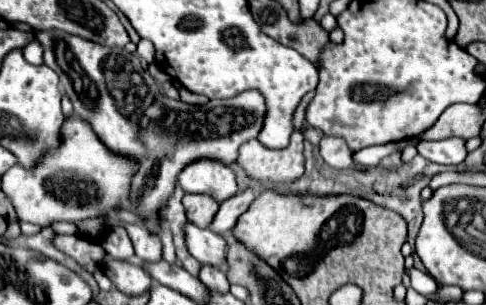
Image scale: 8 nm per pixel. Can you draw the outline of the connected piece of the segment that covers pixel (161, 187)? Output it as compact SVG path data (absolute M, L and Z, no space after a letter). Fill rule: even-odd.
M35 31L35 39L45 49L45 65L49 65L61 77L61 83L73 103L75 113L91 123L93 131L111 151L131 155L141 163L131 183L131 205L137 205L139 213L157 213L161 207L167 207L167 201L173 195L177 183L177 175L185 165L201 157L211 157L227 165L235 163L235 159L239 157L239 147L247 139L255 139L263 129L263 115L267 107L259 91L243 91L241 95L235 95L231 99L209 101L205 105L187 105L179 99L169 99L161 95L155 83L149 79L147 71L141 67L135 53L127 53L121 47L99 45L65 31ZM55 49L69 49L71 59L63 59L61 63Z

